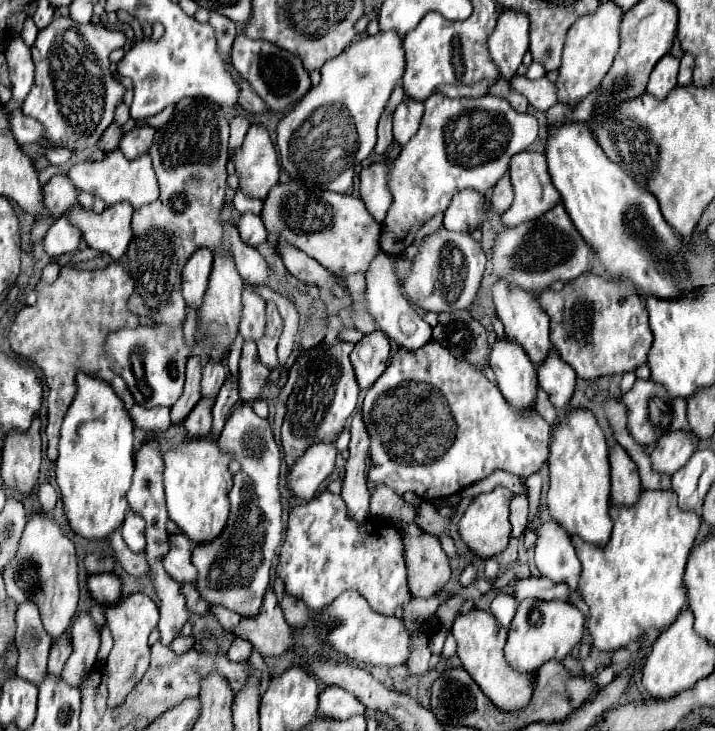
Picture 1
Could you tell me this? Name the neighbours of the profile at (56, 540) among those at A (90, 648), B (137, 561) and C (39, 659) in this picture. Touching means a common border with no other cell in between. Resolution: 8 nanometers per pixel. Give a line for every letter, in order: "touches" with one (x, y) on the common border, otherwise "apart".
A: touches (71, 621)
B: apart
C: touches (39, 616)

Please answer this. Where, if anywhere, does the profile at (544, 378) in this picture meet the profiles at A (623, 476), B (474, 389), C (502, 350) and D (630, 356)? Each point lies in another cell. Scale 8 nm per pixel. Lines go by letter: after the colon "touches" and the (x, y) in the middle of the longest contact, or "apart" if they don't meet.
A: apart
B: apart
C: touches (536, 378)
D: touches (566, 363)

